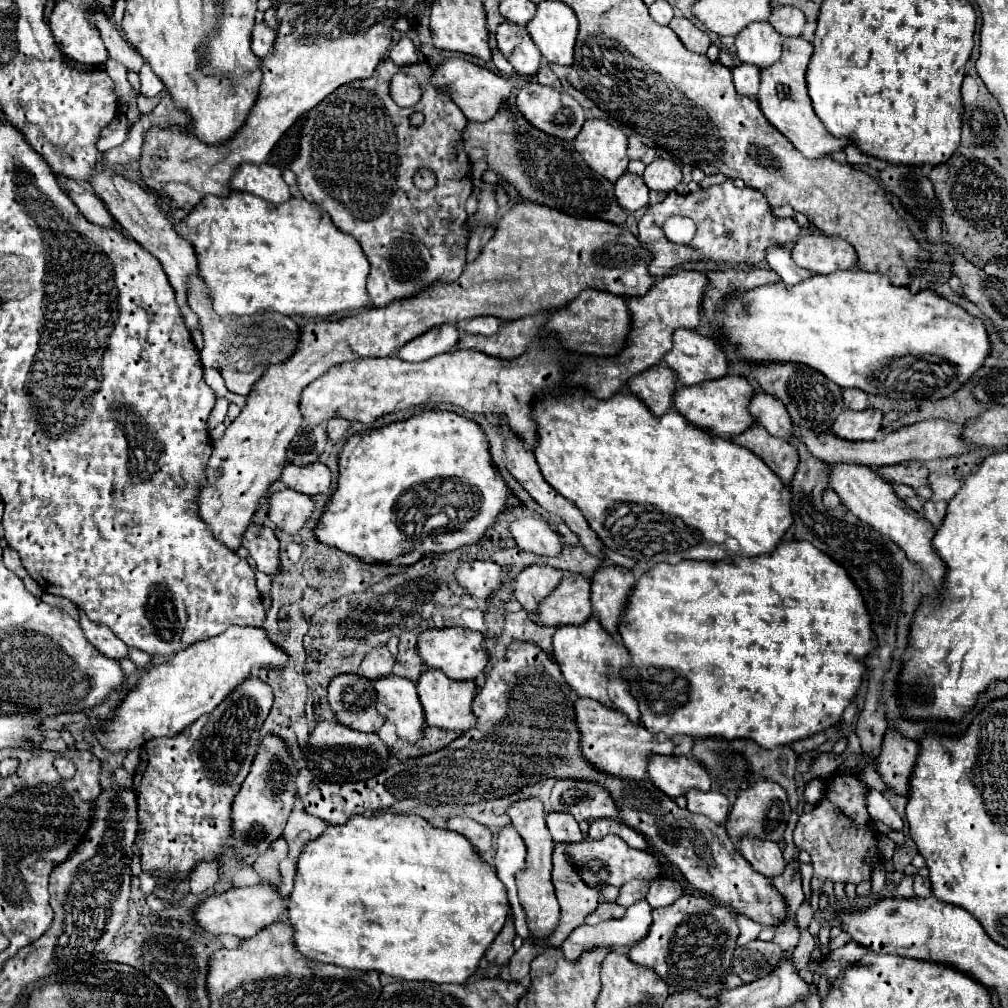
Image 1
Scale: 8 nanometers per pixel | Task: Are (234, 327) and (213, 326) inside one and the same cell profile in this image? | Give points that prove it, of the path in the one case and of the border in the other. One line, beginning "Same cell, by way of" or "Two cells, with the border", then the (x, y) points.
Same cell, by way of (224, 333)

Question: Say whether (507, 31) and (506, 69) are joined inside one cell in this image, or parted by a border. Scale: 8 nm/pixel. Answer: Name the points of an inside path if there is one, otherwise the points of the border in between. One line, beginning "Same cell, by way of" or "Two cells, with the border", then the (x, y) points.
Two cells, with the border (495, 37), (498, 48), (502, 51), (502, 54), (504, 54), (506, 60), (508, 60), (508, 62), (512, 64), (514, 70), (518, 72), (522, 79)

